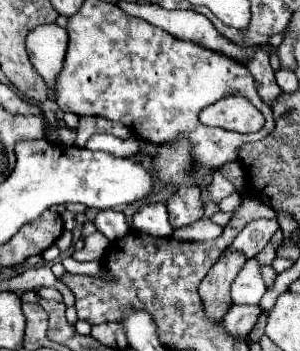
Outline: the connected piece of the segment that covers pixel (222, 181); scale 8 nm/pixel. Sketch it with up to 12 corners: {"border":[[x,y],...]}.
{"border":[[213,171],[209,197],[219,203],[235,191],[235,185],[221,171]]}

